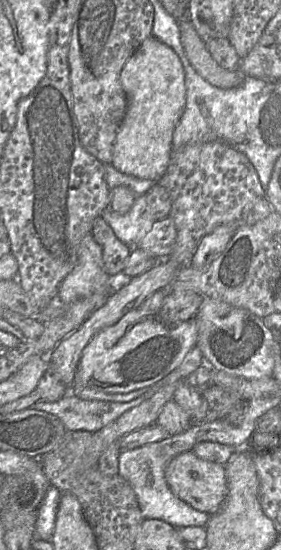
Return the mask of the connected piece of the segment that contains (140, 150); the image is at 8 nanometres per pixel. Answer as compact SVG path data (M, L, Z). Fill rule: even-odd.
M151 36L143 41L122 69L121 83L127 97L127 109L115 139L111 164L122 173L157 182L170 164L173 154L174 130L186 106L184 66L170 47Z

